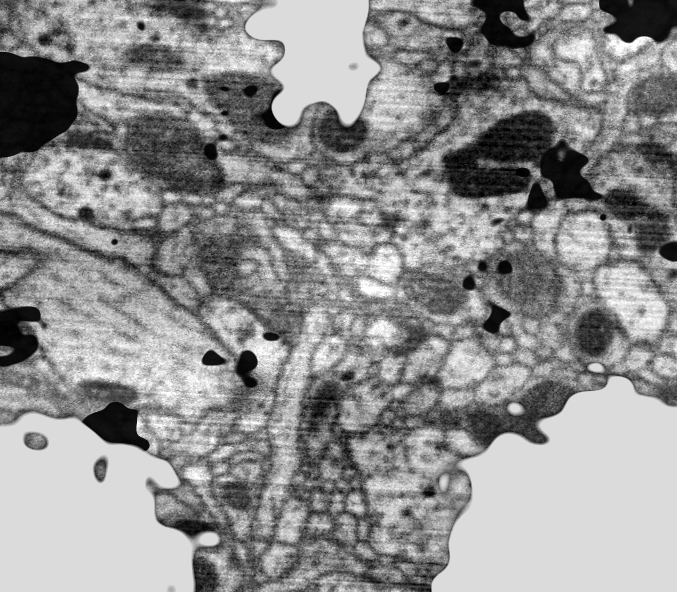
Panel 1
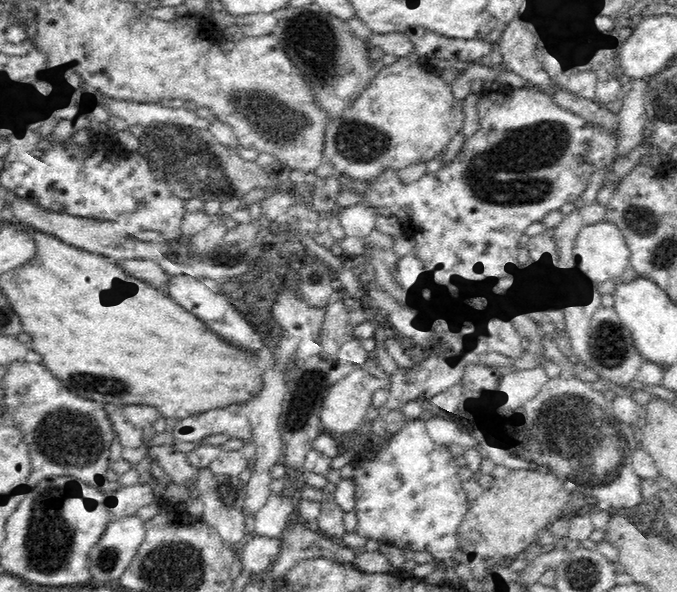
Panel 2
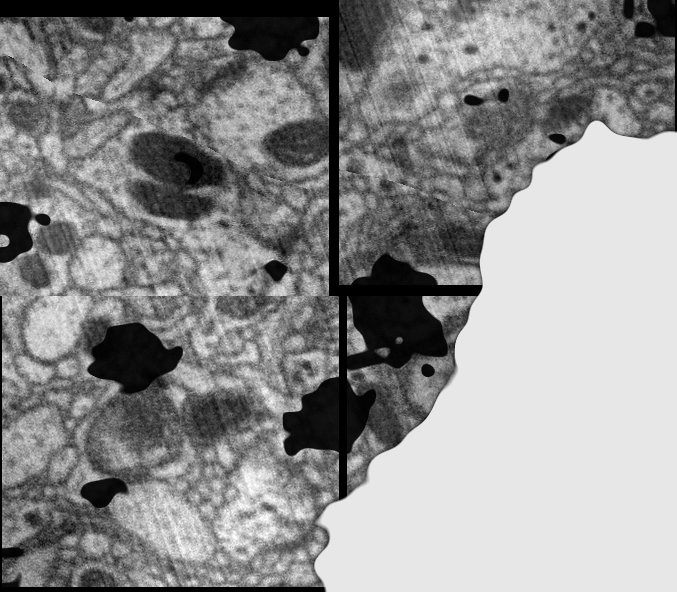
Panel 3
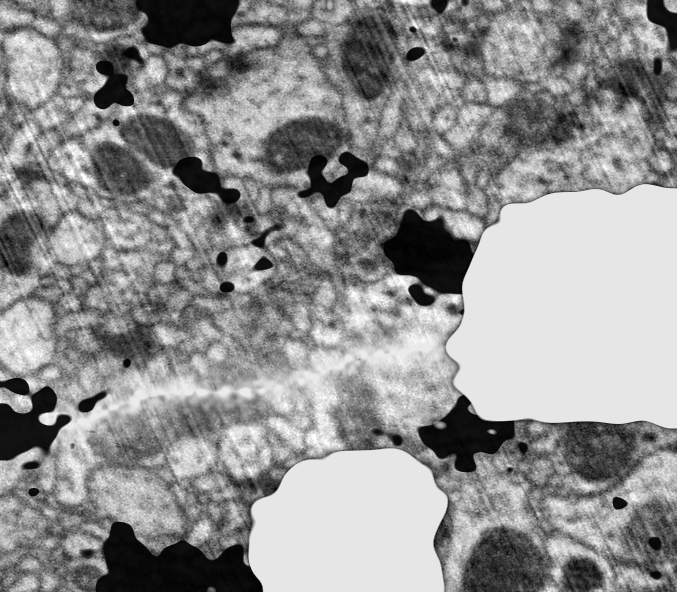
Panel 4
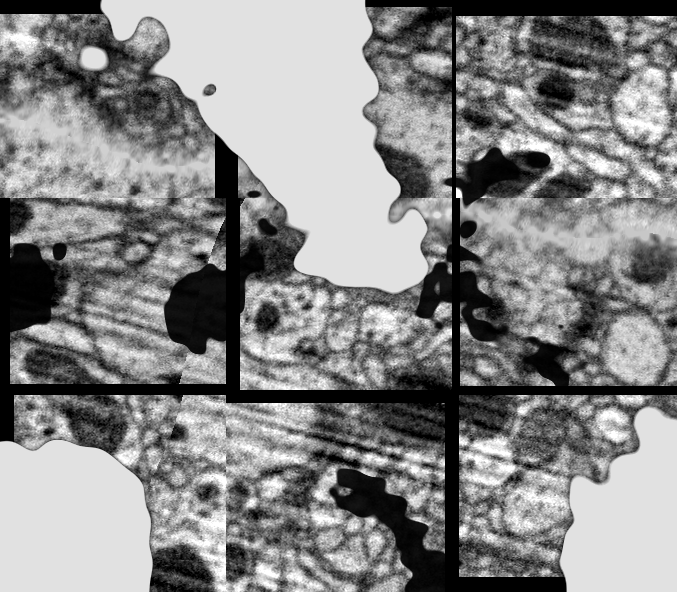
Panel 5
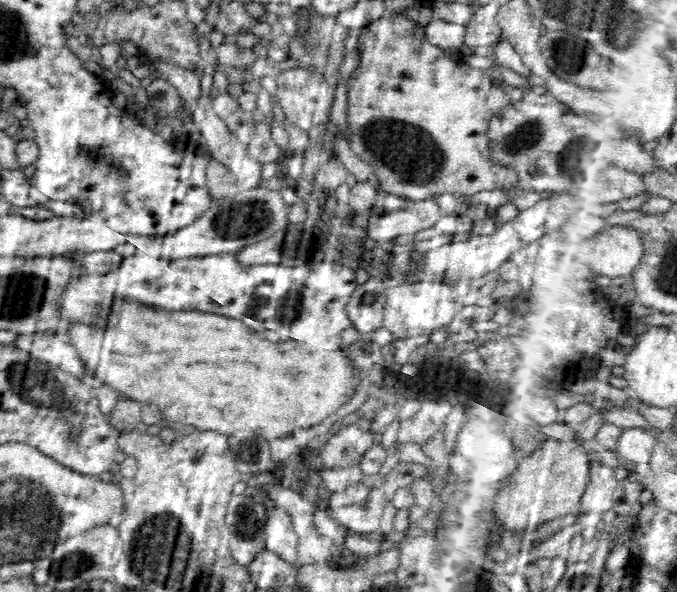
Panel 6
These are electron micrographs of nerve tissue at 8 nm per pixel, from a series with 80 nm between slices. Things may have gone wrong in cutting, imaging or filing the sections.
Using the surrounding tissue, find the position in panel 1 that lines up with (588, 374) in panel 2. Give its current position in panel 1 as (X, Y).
(572, 364)

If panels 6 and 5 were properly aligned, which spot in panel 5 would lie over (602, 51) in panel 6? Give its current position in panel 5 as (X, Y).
(587, 89)

